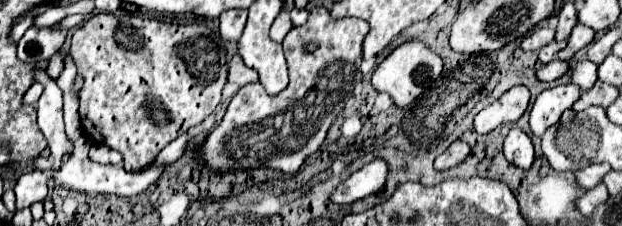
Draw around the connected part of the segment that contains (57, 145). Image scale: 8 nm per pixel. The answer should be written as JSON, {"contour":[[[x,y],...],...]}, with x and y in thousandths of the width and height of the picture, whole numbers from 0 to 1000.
{"contour":[[[56,288],[53,305],[56,358],[69,367],[72,403],[59,456],[63,500],[63,571],[69,580],[85,704],[85,752],[93,757],[100,730],[100,695],[117,668],[117,642],[111,633],[105,588],[101,527],[101,403],[95,394],[92,358],[76,332],[76,305]]]}

